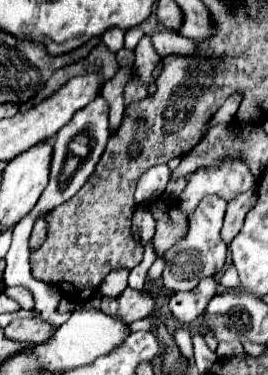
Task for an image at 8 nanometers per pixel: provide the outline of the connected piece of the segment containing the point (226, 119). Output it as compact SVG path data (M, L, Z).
M232 94L230 100L226 100L224 106L214 114L214 118L210 120L210 126L214 126L214 124L230 124L234 120L234 116L236 116L236 110L238 110L240 102L242 102L242 94Z

